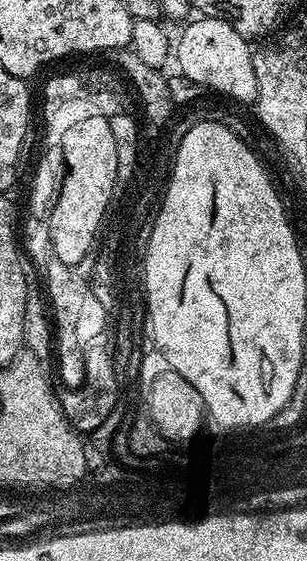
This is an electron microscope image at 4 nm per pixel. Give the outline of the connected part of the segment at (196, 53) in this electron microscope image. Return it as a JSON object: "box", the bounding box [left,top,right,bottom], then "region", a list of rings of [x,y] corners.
{"box":[173,17,259,105],"region":[[[195,17],[184,27],[187,28],[180,33],[179,39],[177,35],[177,42],[173,47],[174,62],[176,64],[179,62],[178,74],[184,75],[190,81],[195,81],[197,85],[201,85],[208,92],[213,93],[213,81],[215,81],[215,77],[219,77],[217,73],[235,71],[235,75],[229,75],[229,79],[225,79],[225,81],[229,81],[229,87],[227,87],[229,94],[226,98],[243,105],[243,93],[245,93],[245,105],[254,104],[255,99],[259,96],[259,82],[257,73],[253,73],[252,44],[243,39],[241,33],[237,33],[237,29],[233,29],[233,25],[220,19]]]}

